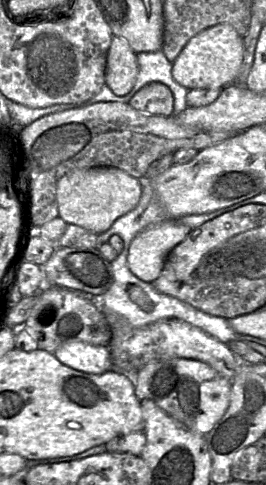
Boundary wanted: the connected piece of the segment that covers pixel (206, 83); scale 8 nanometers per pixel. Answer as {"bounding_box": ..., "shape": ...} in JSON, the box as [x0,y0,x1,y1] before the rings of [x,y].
{"bounding_box":[172,23,243,90],"shape":[[[220,23],[189,39],[172,62],[173,79],[188,90],[223,88],[234,83],[243,60],[243,38],[227,23]]]}

